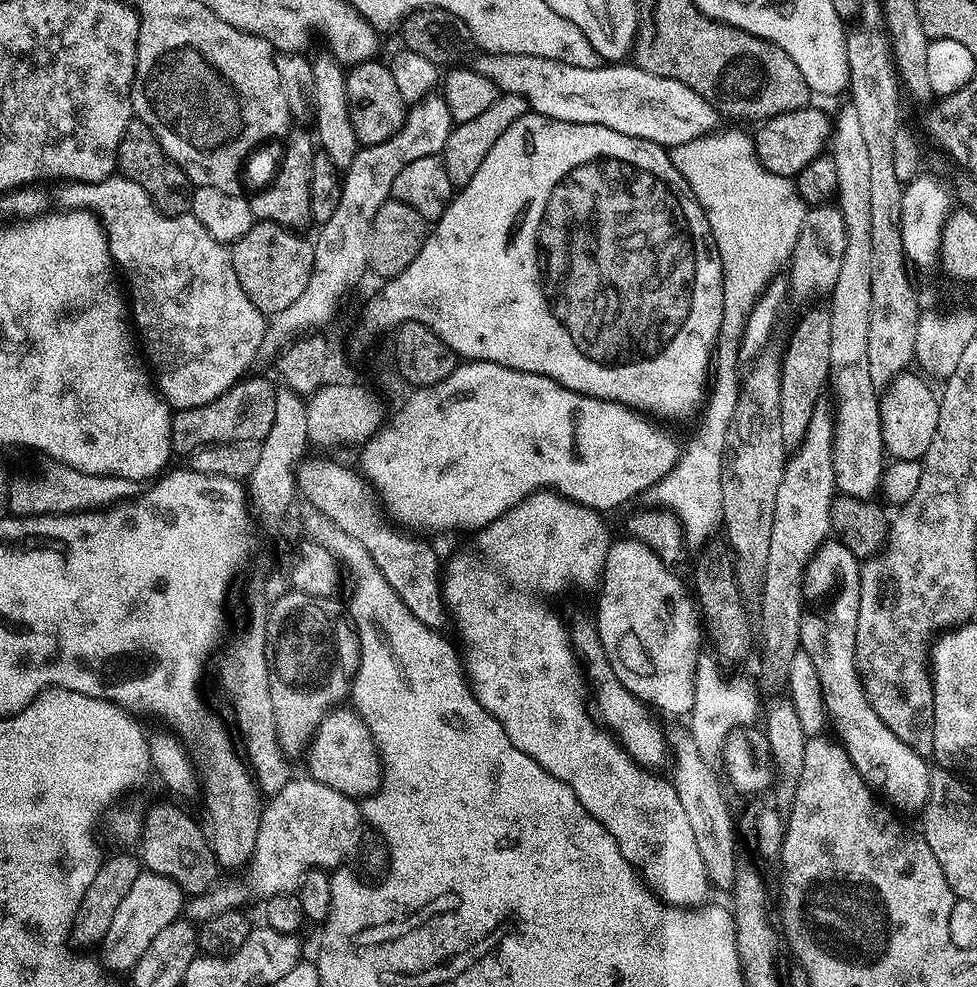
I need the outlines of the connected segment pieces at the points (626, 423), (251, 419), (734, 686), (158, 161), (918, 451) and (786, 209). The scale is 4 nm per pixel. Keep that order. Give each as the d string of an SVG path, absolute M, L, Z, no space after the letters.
M485 360L461 363L450 374L450 378L446 378L434 386L418 388L409 391L409 393L408 401L401 406L400 412L394 413L392 417L389 415L381 423L379 430L362 445L361 452L364 453L360 456L358 468L364 479L368 481L372 492L378 497L383 511L401 529L415 530L420 534L428 534L424 532L448 532L451 528L457 528L460 532L466 531L467 528L472 528L471 530L482 529L490 522L497 520L503 512L512 508L531 492L548 487L552 487L568 500L578 502L587 508L594 508L601 514L608 514L611 508L616 508L619 504L634 499L639 492L645 493L650 486L657 483L675 467L678 459L678 446L676 448L675 442L662 429L655 428L651 424L651 422L653 423L651 419L645 418L641 413L624 404L615 404L613 400L599 400L593 396L583 396L580 392L563 388L558 382L545 376L519 372L513 368L498 366Z
M264 376L241 379L233 388L226 390L214 402L206 406L179 409L172 417L172 451L177 457L187 458L200 448L211 444L229 444L230 442L262 441L270 434L270 426L274 426L274 410L277 409L277 385L271 384Z
M702 654L699 656L699 658L696 659L696 681L694 682L694 706L692 707L692 711L690 713L690 721L692 720L692 724L690 723L690 731L692 733L692 737L694 738L694 742L698 742L698 750L702 750L706 754L713 754L712 752L719 753L724 743L724 739L728 737L729 733L731 733L733 729L744 728L745 726L749 726L748 724L754 723L756 720L756 710L758 708L758 704L756 702L757 689L754 687L754 684L754 689L752 689L752 684L748 680L727 680L726 677L720 674L720 670L715 663L717 664L717 661L713 659L711 655L708 654Z
M133 118L126 126L122 142L118 142L116 167L119 175L138 182L138 186L146 190L146 194L163 216L187 216L191 213L194 185L188 175L168 157L166 150L162 150L154 130L150 130L146 122Z
M905 370L893 377L880 396L880 429L884 439L884 450L889 457L897 460L919 461L926 454L934 430L938 430L940 402L937 393L912 370Z
M710 132L671 149L670 158L678 174L686 178L690 190L696 196L697 205L703 208L708 216L710 230L718 246L724 275L720 329L724 331L724 336L732 332L736 340L743 340L755 304L763 297L768 284L781 275L782 269L791 261L792 251L798 242L798 234L802 230L802 222L806 218L809 205L800 197L795 183L789 177L774 174L756 157L756 146L749 133L747 136L744 132Z

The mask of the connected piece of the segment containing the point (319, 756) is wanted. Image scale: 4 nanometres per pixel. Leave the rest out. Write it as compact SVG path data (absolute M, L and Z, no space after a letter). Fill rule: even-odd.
M333 710L320 724L312 739L308 756L307 775L313 780L338 790L343 796L366 798L380 787L382 769L376 755L376 744L372 741L368 727L355 710Z

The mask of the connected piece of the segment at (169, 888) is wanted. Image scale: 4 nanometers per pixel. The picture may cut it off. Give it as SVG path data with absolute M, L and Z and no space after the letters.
M142 870L134 880L134 885L130 886L129 893L122 898L122 903L110 924L110 930L101 941L100 950L104 966L111 971L129 971L136 964L138 957L146 952L155 935L170 922L179 919L185 903L186 894L176 880L158 875L156 872Z

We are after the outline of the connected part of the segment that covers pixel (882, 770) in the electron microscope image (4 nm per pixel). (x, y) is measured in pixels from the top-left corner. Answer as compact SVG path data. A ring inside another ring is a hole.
M824 542L809 557L804 566L804 582L802 585L803 608L800 613L800 647L814 662L814 670L818 670L818 682L822 690L822 702L831 731L835 739L850 754L850 762L862 774L862 778L872 787L877 797L883 798L893 809L901 813L924 811L924 803L930 794L930 764L923 756L919 756L874 710L874 706L866 698L864 687L860 682L860 672L856 669L856 635L858 634L858 602L860 601L860 565L861 561L839 542Z

